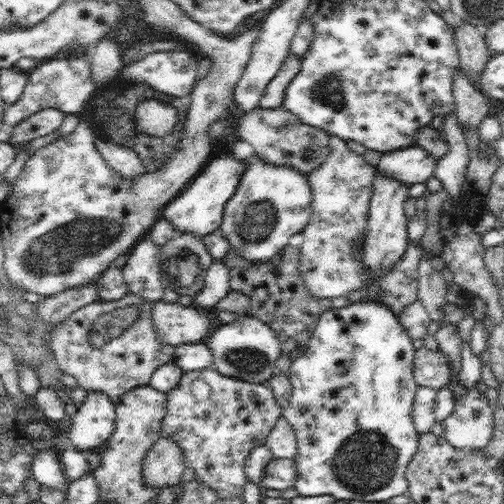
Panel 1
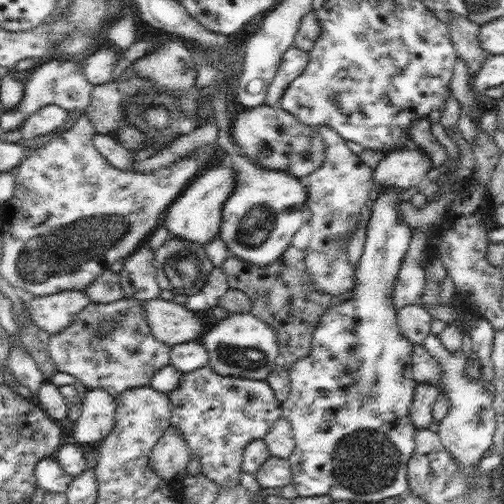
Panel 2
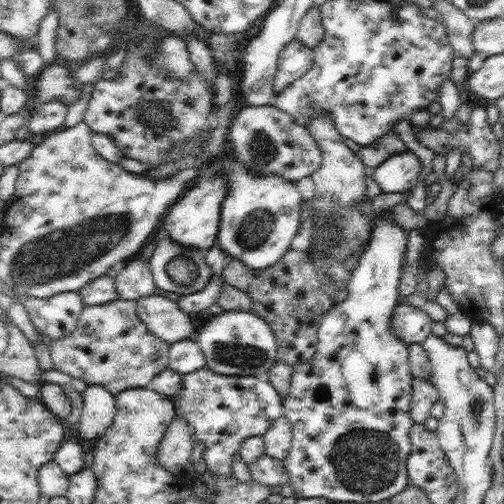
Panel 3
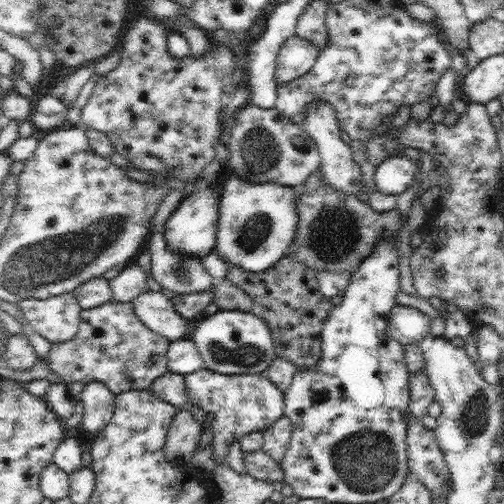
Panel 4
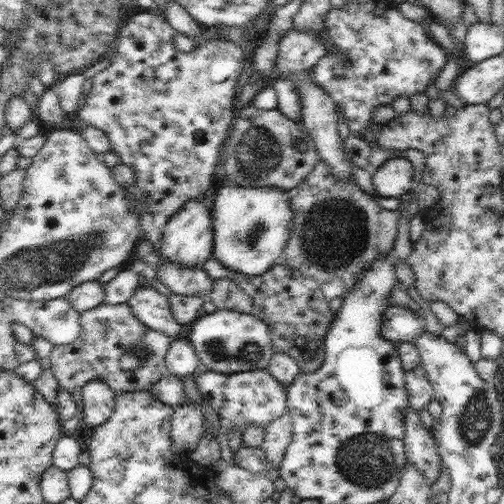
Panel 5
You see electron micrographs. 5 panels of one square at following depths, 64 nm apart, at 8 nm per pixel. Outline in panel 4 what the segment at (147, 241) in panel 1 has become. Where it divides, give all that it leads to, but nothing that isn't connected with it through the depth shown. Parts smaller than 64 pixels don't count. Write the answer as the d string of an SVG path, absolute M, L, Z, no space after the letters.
M127 264L125 268L119 268L119 274L109 282L109 302L121 302L127 304L139 294L143 294L145 288L145 278L149 272L141 264Z

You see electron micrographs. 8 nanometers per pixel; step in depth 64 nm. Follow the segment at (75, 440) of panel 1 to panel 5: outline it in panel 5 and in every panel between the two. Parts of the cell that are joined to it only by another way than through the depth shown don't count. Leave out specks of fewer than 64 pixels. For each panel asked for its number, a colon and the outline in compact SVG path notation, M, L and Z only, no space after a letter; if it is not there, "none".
2: M87 388L81 396L79 418L69 426L71 436L79 444L101 442L115 424L115 402L113 396L103 388Z
3: M87 384L83 396L83 412L81 420L77 424L77 434L81 438L99 438L103 432L111 426L117 406L115 406L115 396L107 392L105 386L99 384Z
4: M87 382L79 394L79 402L83 402L83 428L91 434L103 430L115 410L115 394L103 382Z
5: M89 380L81 388L81 398L83 398L81 420L91 428L105 424L115 410L115 392L101 380Z

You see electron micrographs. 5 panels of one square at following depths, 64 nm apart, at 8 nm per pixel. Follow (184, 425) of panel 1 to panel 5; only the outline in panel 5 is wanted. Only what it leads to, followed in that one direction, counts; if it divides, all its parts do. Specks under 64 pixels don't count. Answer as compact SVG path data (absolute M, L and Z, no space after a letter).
M255 368L247 372L233 372L233 374L205 370L201 376L195 374L195 380L201 396L207 400L207 404L213 410L219 412L225 430L237 426L237 430L241 432L247 424L257 424L265 428L269 422L277 420L287 412L287 388L277 378L273 378L267 368Z

